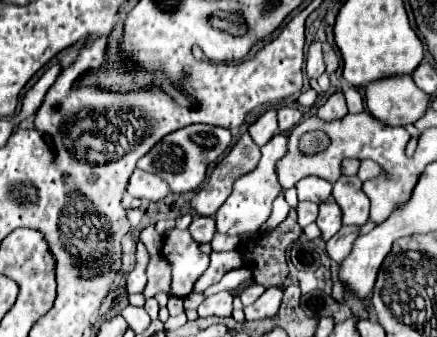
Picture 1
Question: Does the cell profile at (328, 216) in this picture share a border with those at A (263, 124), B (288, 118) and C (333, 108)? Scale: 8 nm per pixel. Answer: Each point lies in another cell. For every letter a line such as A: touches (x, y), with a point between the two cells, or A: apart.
A: apart
B: apart
C: apart

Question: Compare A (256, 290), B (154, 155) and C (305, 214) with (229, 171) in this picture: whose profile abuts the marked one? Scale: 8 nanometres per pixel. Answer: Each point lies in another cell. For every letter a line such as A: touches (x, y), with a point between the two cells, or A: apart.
A: apart
B: touches (211, 165)
C: apart

